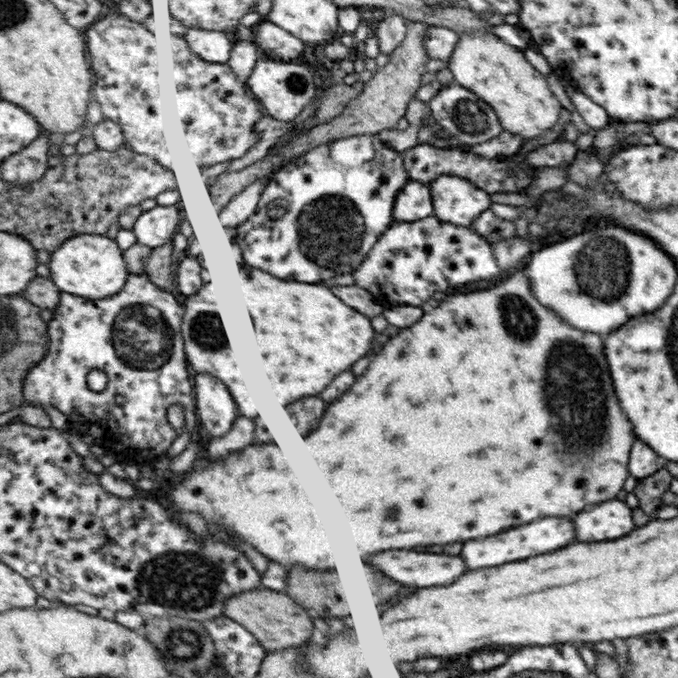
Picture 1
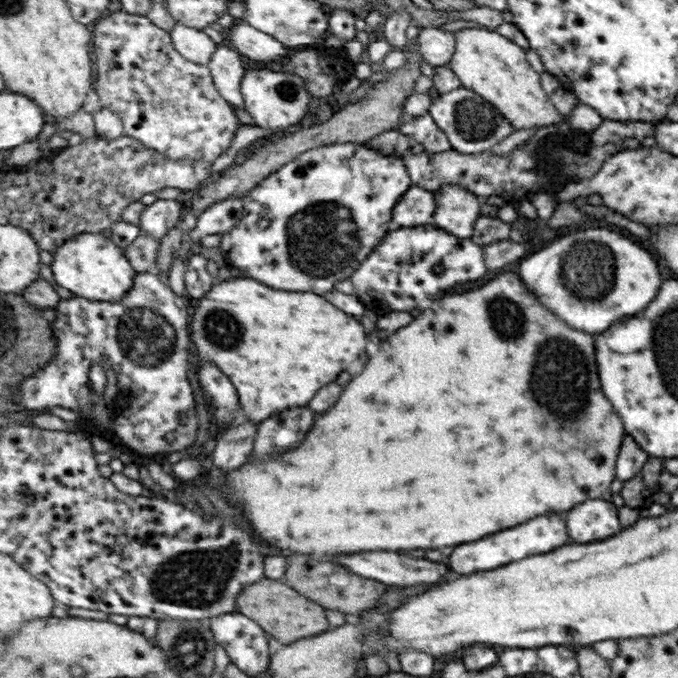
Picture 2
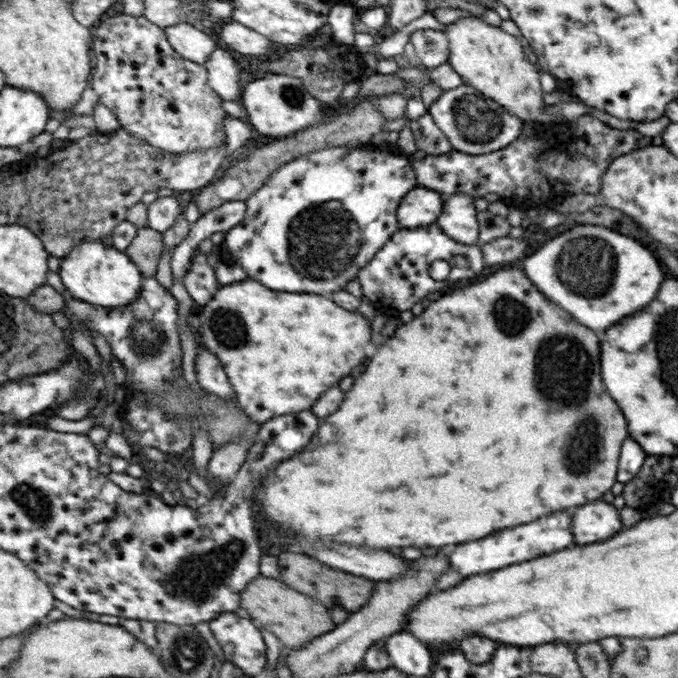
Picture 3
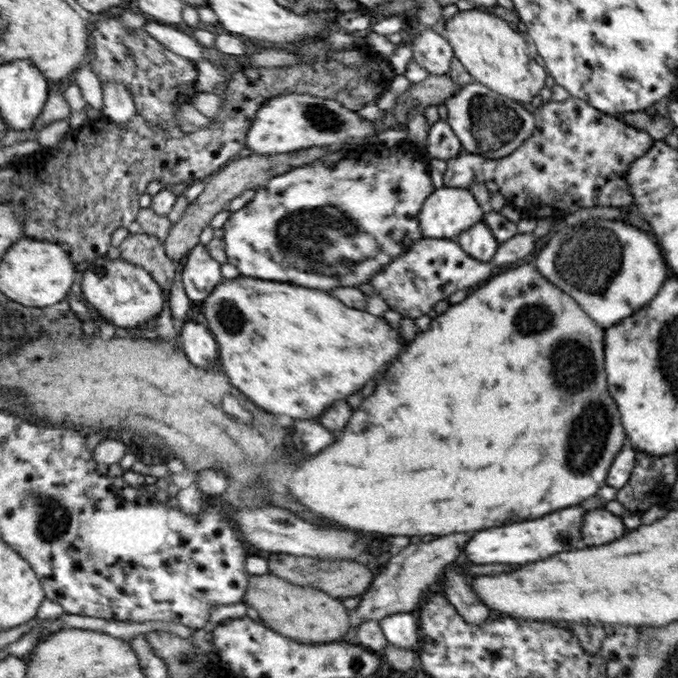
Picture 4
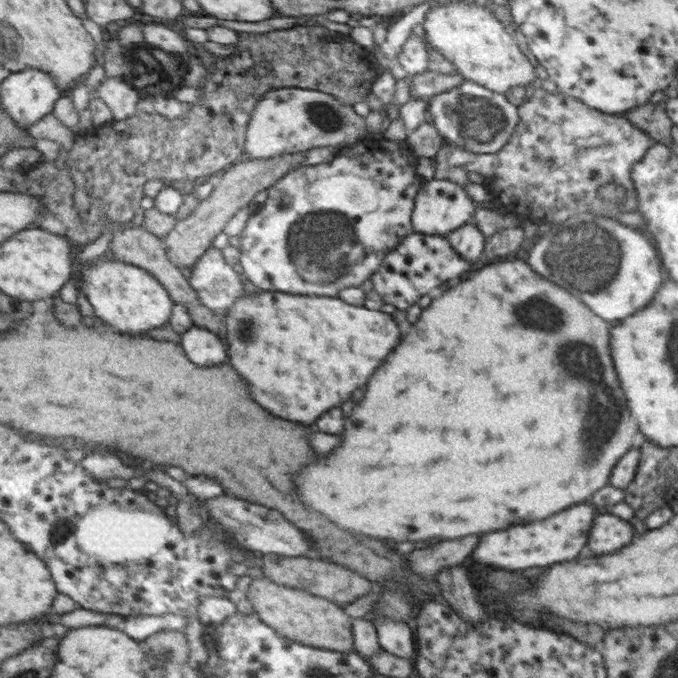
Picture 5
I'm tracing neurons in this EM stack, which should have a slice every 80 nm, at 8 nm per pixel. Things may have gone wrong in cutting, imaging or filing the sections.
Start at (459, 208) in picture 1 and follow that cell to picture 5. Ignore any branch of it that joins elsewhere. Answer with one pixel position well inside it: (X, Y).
(469, 242)

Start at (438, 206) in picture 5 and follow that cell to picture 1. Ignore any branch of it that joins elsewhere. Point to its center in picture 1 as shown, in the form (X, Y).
(415, 204)

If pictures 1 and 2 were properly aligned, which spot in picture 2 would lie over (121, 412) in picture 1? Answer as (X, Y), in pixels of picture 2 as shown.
(127, 414)

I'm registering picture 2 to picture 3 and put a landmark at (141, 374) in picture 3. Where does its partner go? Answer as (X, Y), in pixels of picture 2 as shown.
(141, 374)

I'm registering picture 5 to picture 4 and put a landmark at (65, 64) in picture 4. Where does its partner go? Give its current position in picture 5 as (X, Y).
(72, 78)

